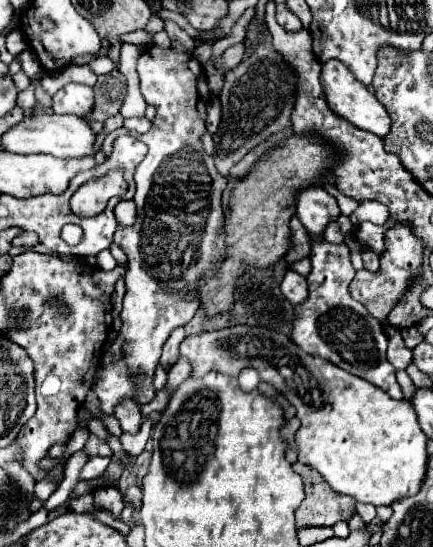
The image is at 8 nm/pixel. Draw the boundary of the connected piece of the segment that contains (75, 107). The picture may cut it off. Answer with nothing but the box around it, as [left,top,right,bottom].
[52,83,94,117]

